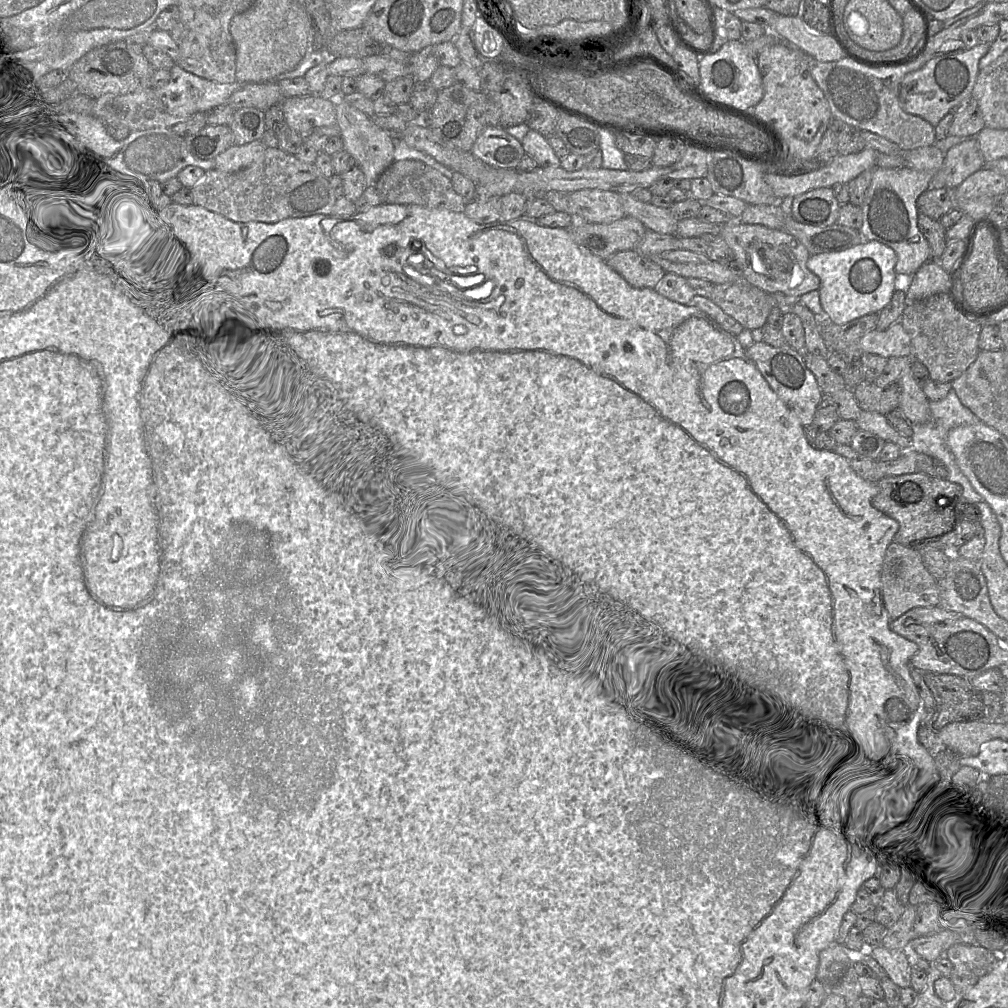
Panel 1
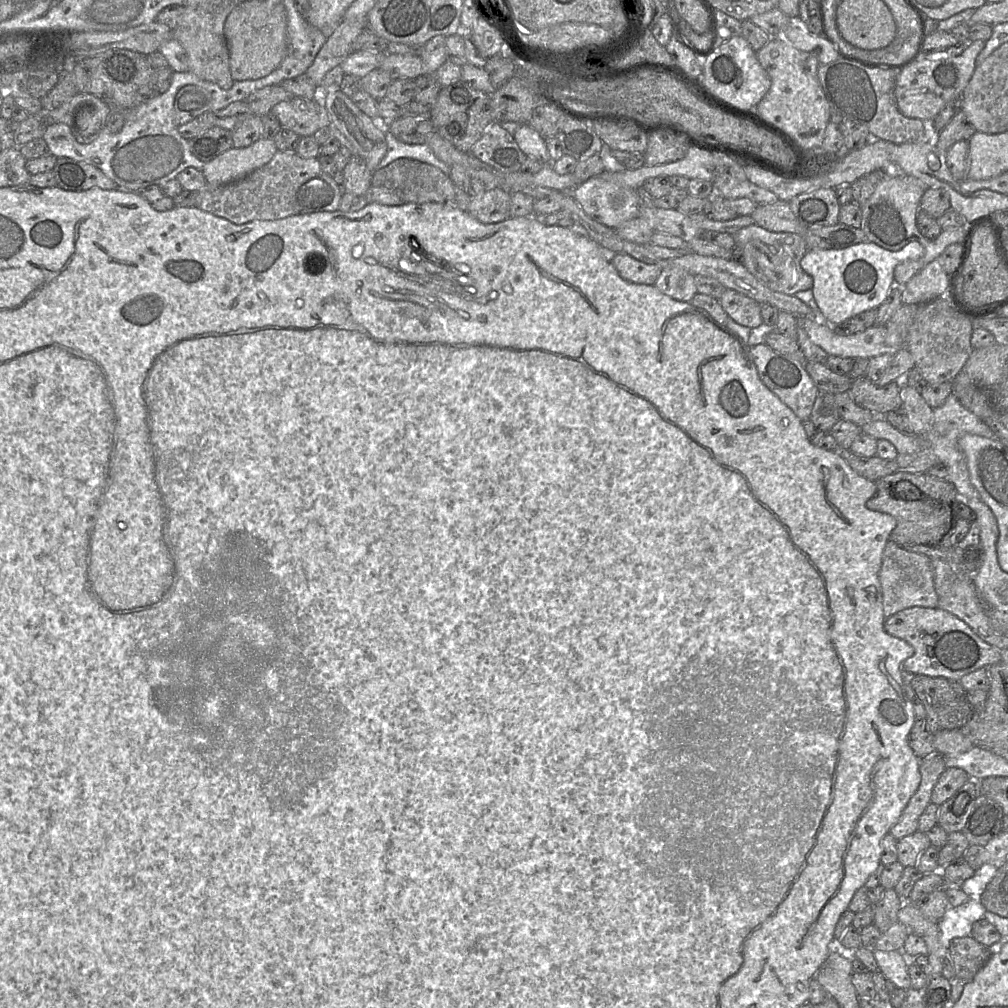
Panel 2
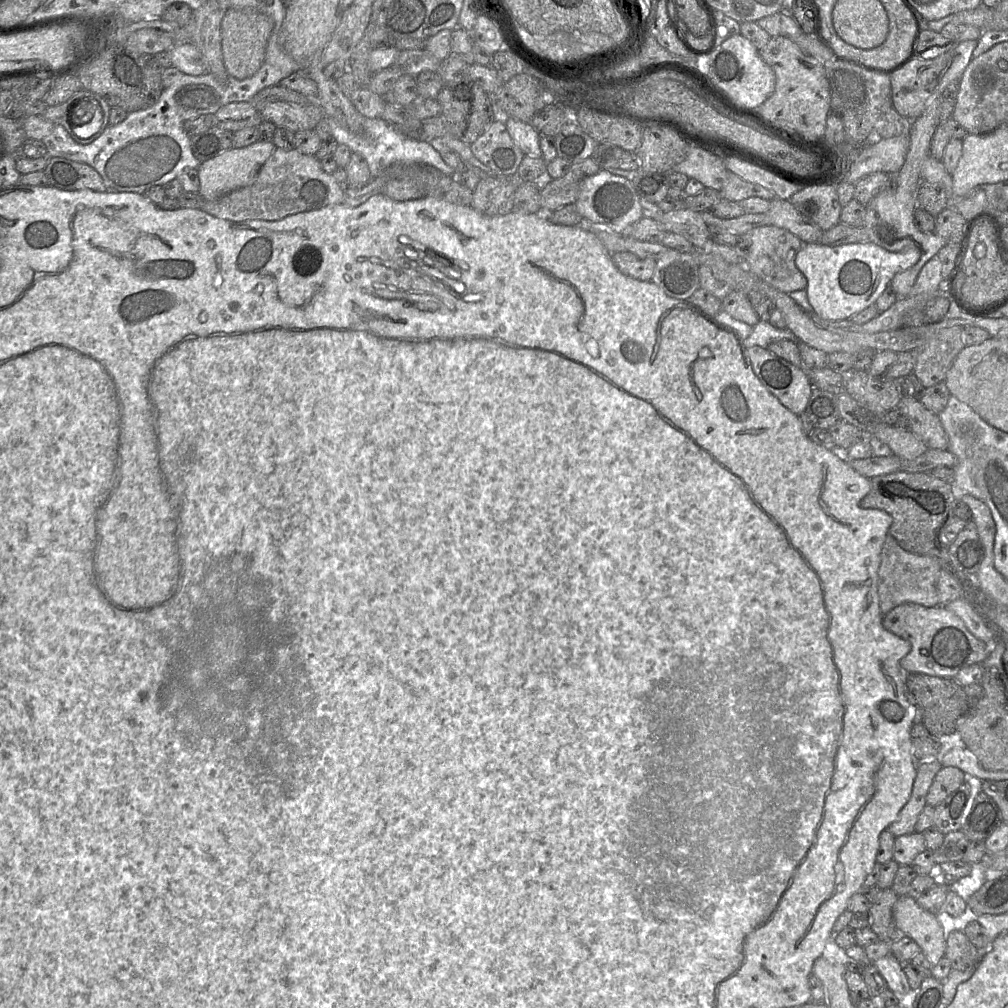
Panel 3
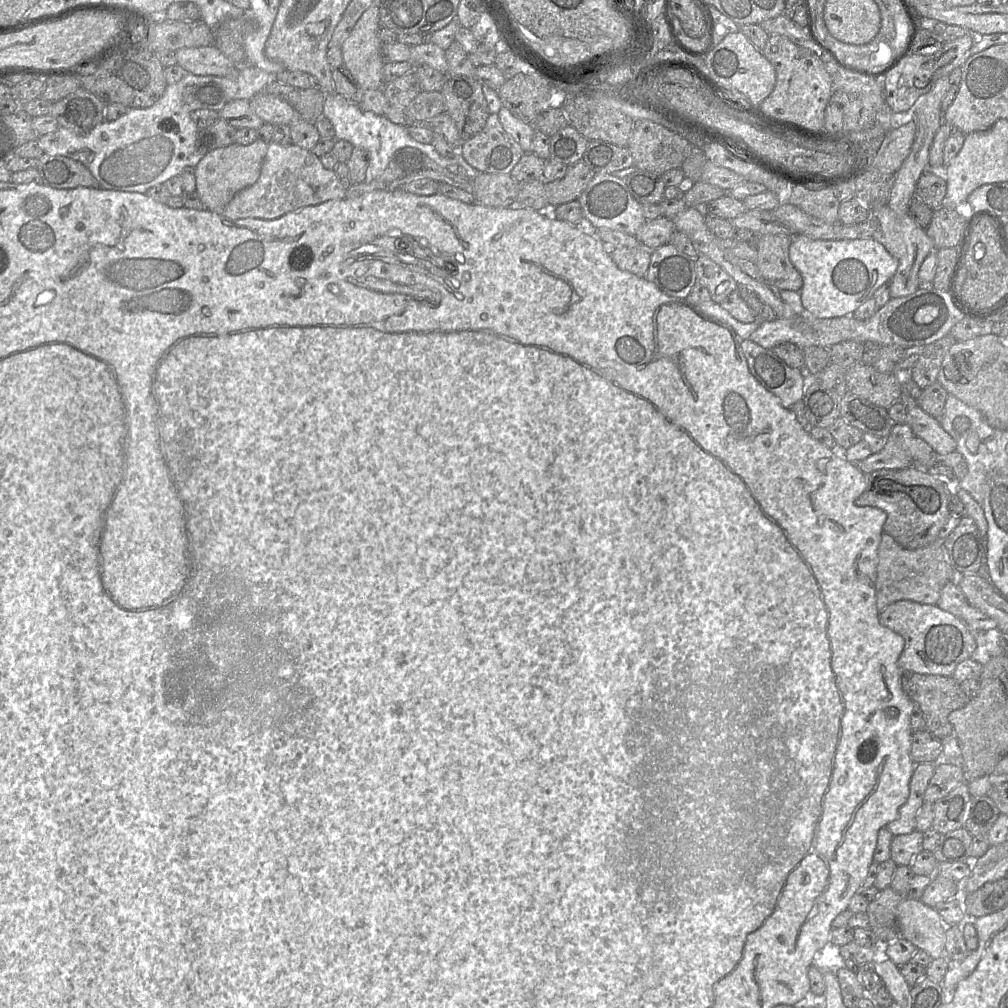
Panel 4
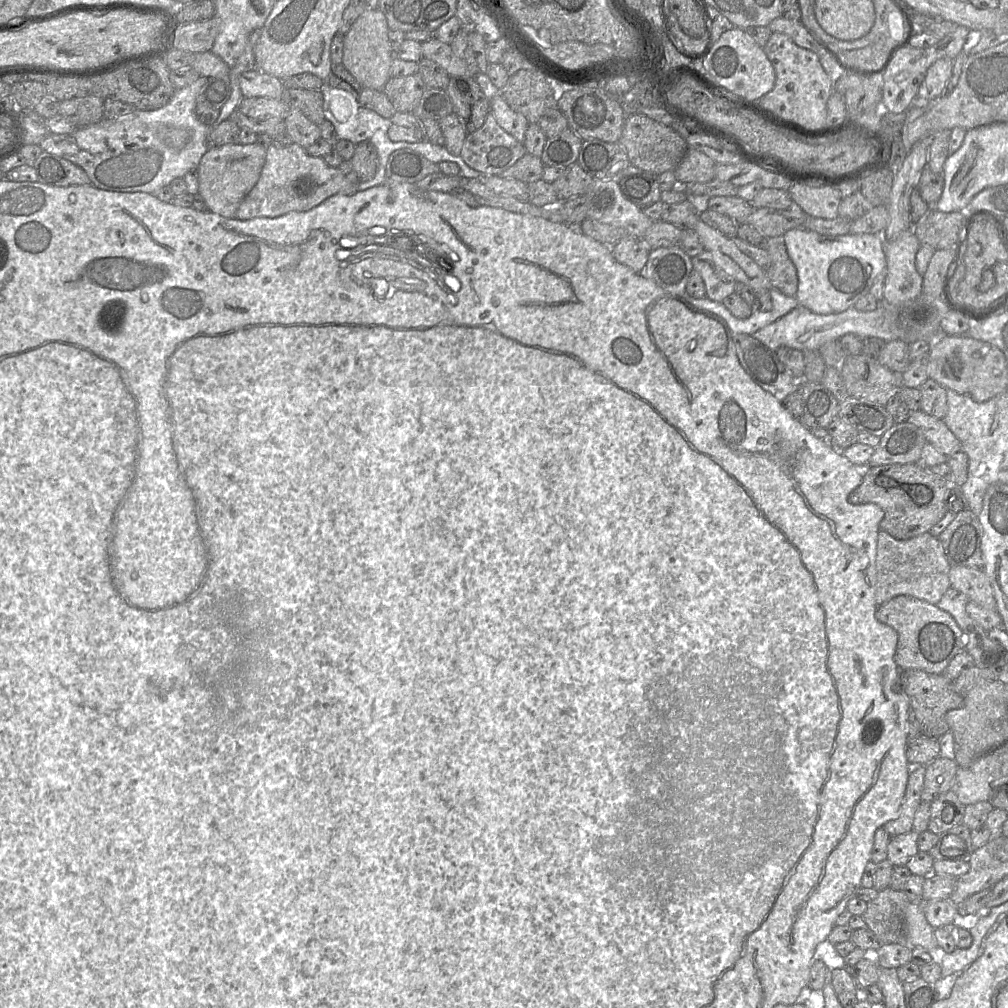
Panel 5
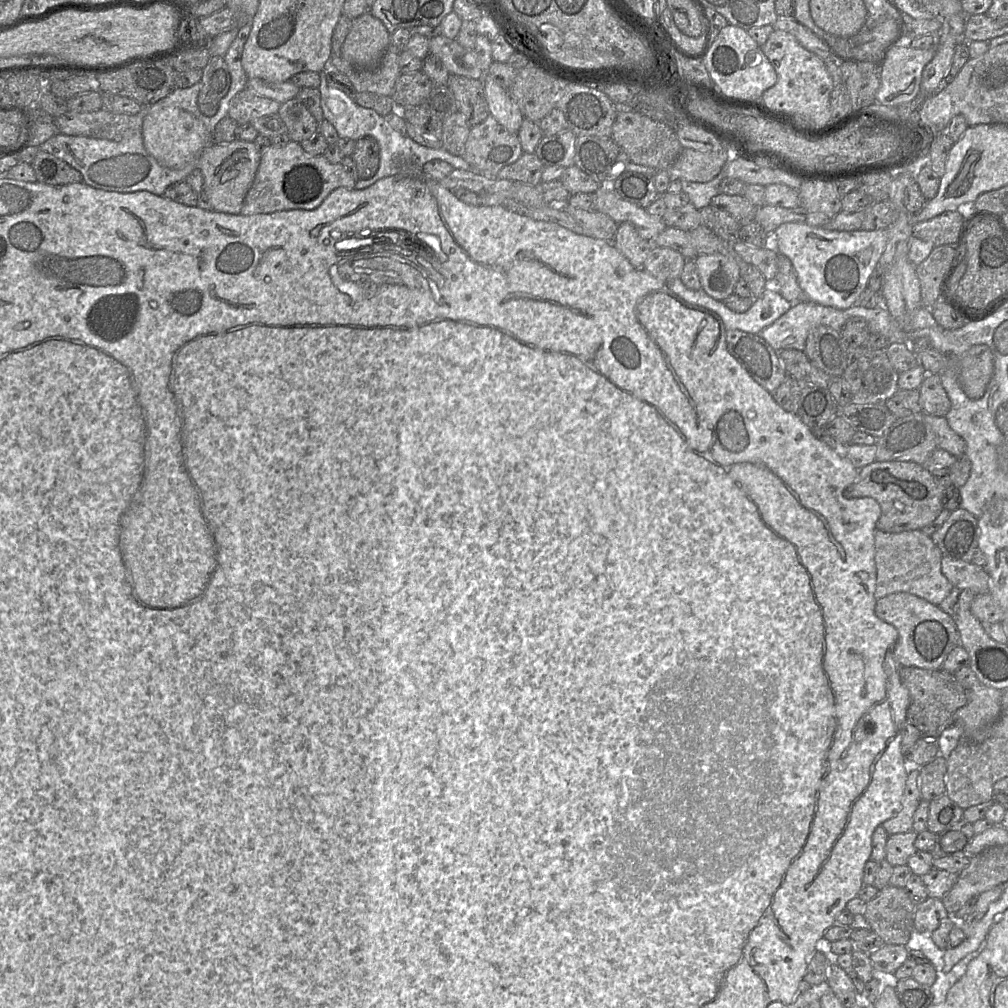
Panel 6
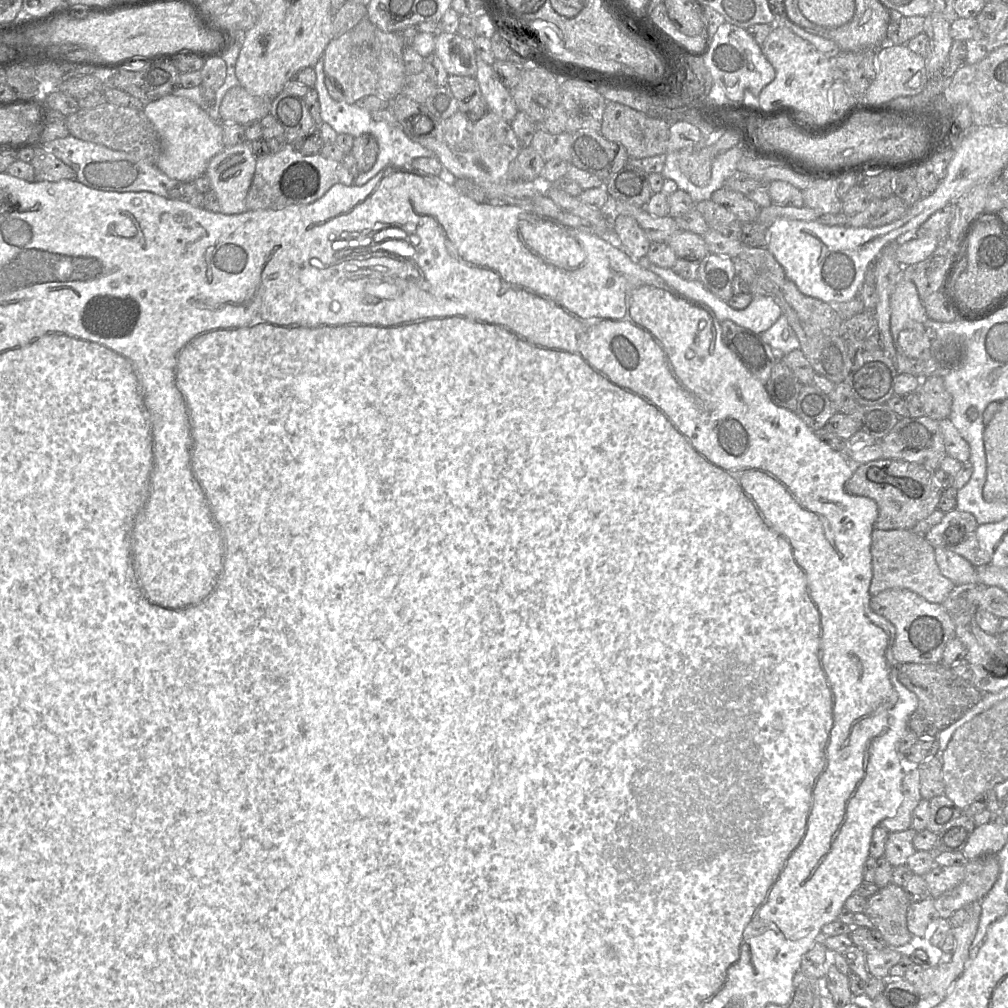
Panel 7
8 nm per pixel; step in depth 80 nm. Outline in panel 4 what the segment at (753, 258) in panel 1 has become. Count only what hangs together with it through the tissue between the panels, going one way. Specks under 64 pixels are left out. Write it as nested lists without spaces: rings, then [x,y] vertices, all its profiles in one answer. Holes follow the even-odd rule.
[[[780,234],[760,236],[756,266],[762,277],[781,290],[800,292],[803,280],[789,259],[791,237]]]

